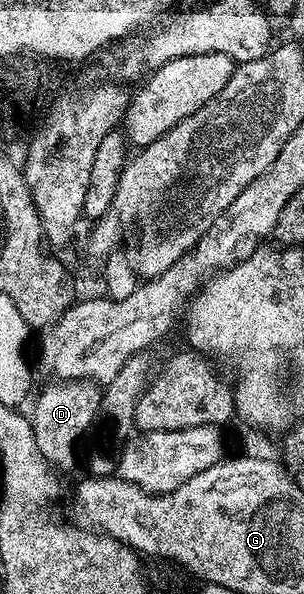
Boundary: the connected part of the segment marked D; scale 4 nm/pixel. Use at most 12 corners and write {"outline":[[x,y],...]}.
{"outline":[[49,382],[30,424],[55,468],[76,459],[95,426],[101,388]]}

